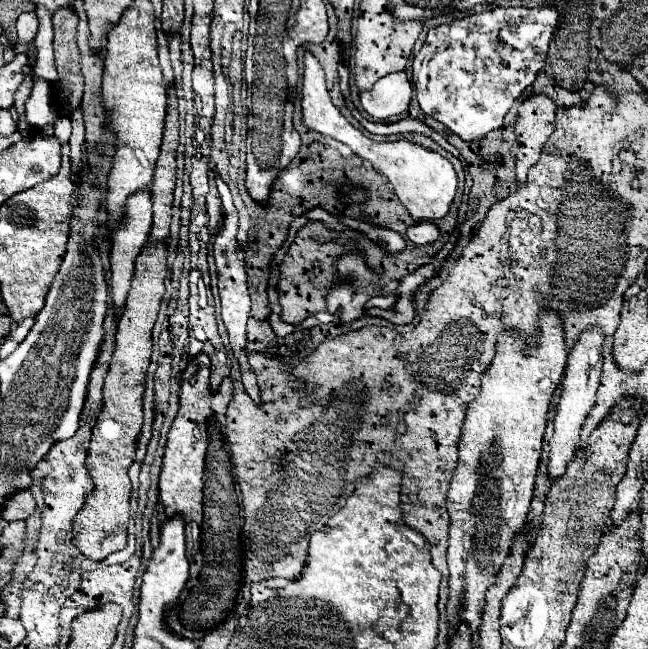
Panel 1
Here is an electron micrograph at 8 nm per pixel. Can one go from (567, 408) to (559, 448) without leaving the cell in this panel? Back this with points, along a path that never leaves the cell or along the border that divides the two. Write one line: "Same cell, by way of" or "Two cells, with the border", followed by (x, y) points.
Same cell, by way of (566, 428)

